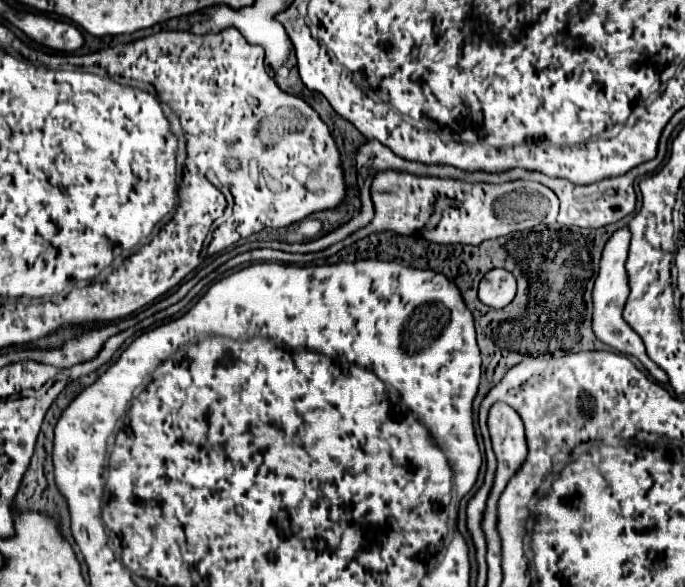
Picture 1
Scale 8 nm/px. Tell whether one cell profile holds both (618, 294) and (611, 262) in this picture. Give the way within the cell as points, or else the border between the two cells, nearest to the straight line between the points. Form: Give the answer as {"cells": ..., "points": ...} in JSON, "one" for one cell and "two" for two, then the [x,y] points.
{"cells":"one","points":[[617,278]]}

